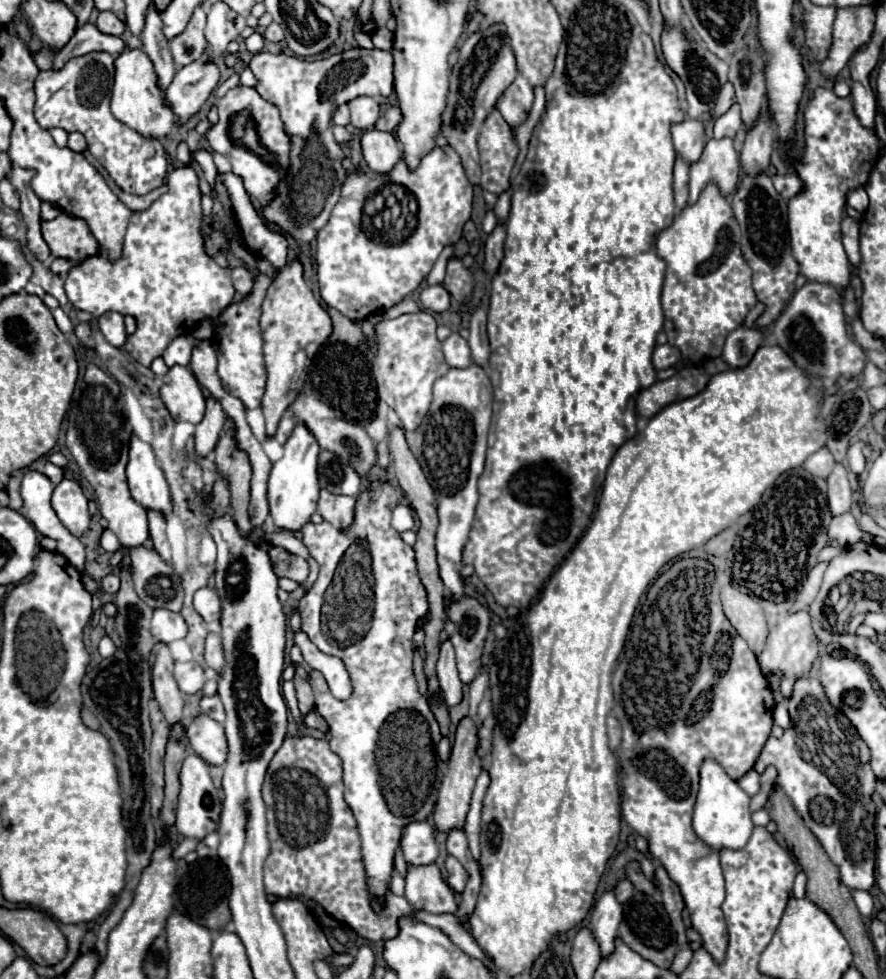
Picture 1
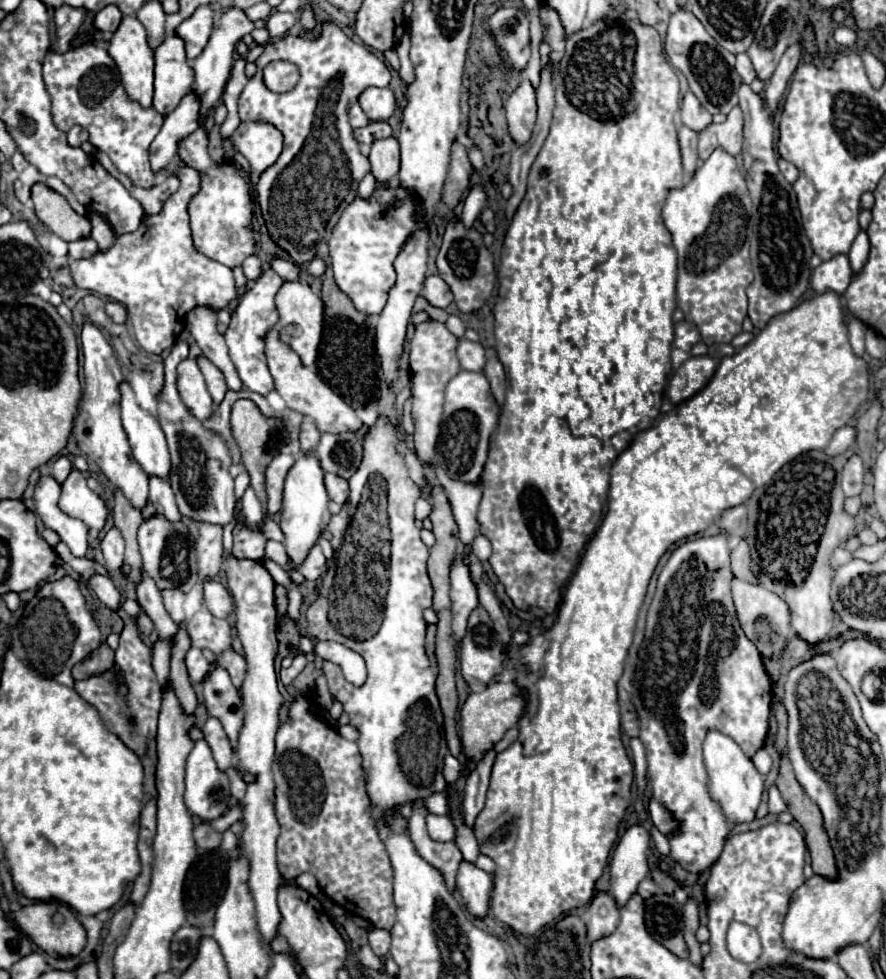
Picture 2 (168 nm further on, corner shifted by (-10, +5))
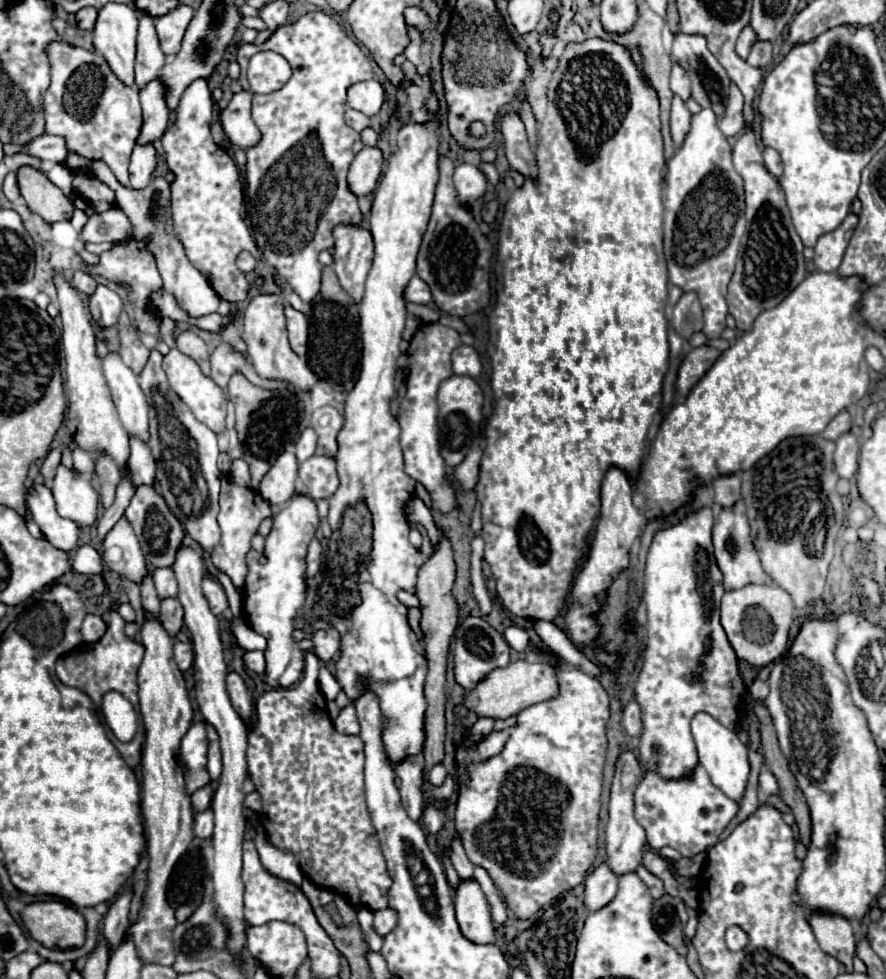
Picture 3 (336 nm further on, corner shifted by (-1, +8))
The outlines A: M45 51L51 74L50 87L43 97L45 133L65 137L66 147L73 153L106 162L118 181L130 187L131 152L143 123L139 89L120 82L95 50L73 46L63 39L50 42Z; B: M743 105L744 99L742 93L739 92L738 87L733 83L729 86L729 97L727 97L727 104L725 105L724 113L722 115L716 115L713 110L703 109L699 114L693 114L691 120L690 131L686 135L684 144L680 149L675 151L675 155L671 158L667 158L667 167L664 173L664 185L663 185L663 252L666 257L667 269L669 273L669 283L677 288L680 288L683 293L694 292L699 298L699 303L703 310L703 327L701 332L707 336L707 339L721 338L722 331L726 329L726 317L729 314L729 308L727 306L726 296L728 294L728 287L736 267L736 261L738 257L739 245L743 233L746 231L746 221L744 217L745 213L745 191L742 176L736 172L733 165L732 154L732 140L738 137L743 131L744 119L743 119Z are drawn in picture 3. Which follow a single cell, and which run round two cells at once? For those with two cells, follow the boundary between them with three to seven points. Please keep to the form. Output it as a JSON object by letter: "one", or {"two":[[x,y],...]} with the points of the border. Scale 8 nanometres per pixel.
{"A":"one","B":{"two":[[717,115],[717,127],[730,141]]}}

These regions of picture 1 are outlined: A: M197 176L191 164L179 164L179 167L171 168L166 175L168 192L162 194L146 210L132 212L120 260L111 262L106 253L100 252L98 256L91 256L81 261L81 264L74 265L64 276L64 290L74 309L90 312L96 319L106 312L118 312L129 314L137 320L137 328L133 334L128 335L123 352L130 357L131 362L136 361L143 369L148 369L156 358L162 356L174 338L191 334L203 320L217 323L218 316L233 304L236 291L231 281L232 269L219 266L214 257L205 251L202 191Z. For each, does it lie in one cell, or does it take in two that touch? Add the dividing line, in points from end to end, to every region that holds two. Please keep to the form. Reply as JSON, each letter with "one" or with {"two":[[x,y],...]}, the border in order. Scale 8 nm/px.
{"A":"one"}

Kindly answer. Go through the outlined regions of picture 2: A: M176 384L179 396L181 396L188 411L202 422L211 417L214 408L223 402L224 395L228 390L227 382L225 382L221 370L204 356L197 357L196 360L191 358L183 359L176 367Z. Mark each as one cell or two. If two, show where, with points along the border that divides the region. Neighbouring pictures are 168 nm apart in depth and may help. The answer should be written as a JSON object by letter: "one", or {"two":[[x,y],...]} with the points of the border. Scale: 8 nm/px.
{"A":{"two":[[196,360],[196,364],[203,375],[206,389],[215,406]]}}

